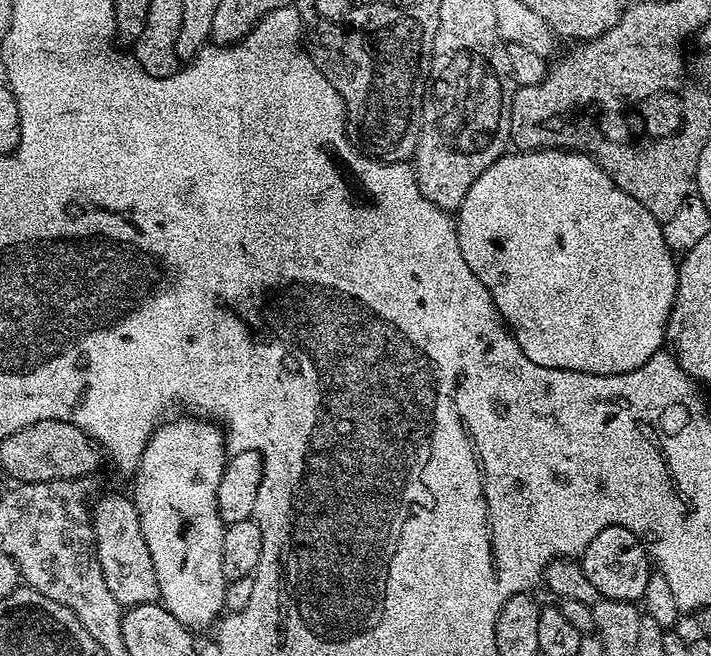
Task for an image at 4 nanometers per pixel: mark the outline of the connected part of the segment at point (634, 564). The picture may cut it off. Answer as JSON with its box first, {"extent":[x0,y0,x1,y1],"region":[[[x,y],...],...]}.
{"extent":[578,526,654,604],"region":[[[606,526],[606,530],[594,534],[594,542],[586,546],[578,563],[586,578],[590,578],[594,590],[598,590],[603,599],[621,600],[631,604],[643,601],[646,582],[650,582],[654,571],[644,543],[630,530],[626,530],[626,526]]]}

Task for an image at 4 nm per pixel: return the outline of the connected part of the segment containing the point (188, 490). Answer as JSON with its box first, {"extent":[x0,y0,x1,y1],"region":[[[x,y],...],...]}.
{"extent":[130,418,226,630],"region":[[[196,418],[187,419],[176,420],[173,424],[161,423],[152,433],[135,470],[136,481],[132,484],[130,499],[138,510],[146,546],[150,546],[154,574],[158,574],[159,603],[170,610],[170,614],[174,614],[178,622],[182,622],[190,630],[197,630],[196,628],[204,628],[207,624],[215,625],[218,617],[225,611],[226,581],[222,574],[222,538],[226,525],[219,518],[216,491],[225,467],[226,436],[215,423],[201,422]]]}

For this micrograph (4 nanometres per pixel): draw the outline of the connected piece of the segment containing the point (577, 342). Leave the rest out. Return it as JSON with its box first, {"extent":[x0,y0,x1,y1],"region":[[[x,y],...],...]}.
{"extent":[455,149,678,376],"region":[[[538,149],[536,151],[512,150],[498,157],[497,160],[466,190],[466,198],[462,206],[455,213],[458,246],[462,246],[462,258],[466,258],[466,266],[474,270],[478,282],[488,288],[492,295],[494,306],[500,312],[500,317],[508,325],[518,346],[530,362],[547,368],[561,368],[585,372],[595,376],[613,376],[626,374],[630,370],[638,370],[646,361],[665,347],[668,334],[668,315],[674,306],[676,297],[676,274],[678,260],[674,252],[668,248],[666,238],[663,237],[661,221],[655,220],[626,190],[616,185],[604,169],[586,153],[564,151],[562,149]]]}

